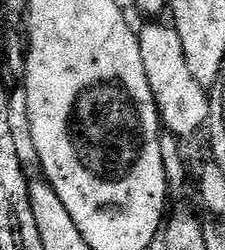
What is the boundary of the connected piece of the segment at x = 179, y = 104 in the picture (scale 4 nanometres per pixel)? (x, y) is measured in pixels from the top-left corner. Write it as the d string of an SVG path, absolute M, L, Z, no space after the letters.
M152 20L149 26L139 27L138 37L142 48L142 65L146 67L146 80L150 80L150 92L154 92L156 106L160 109L160 120L167 133L187 140L191 134L205 129L208 121L209 95L205 87L190 76L190 64L186 64L186 52L182 52L182 40L171 25L159 26Z

